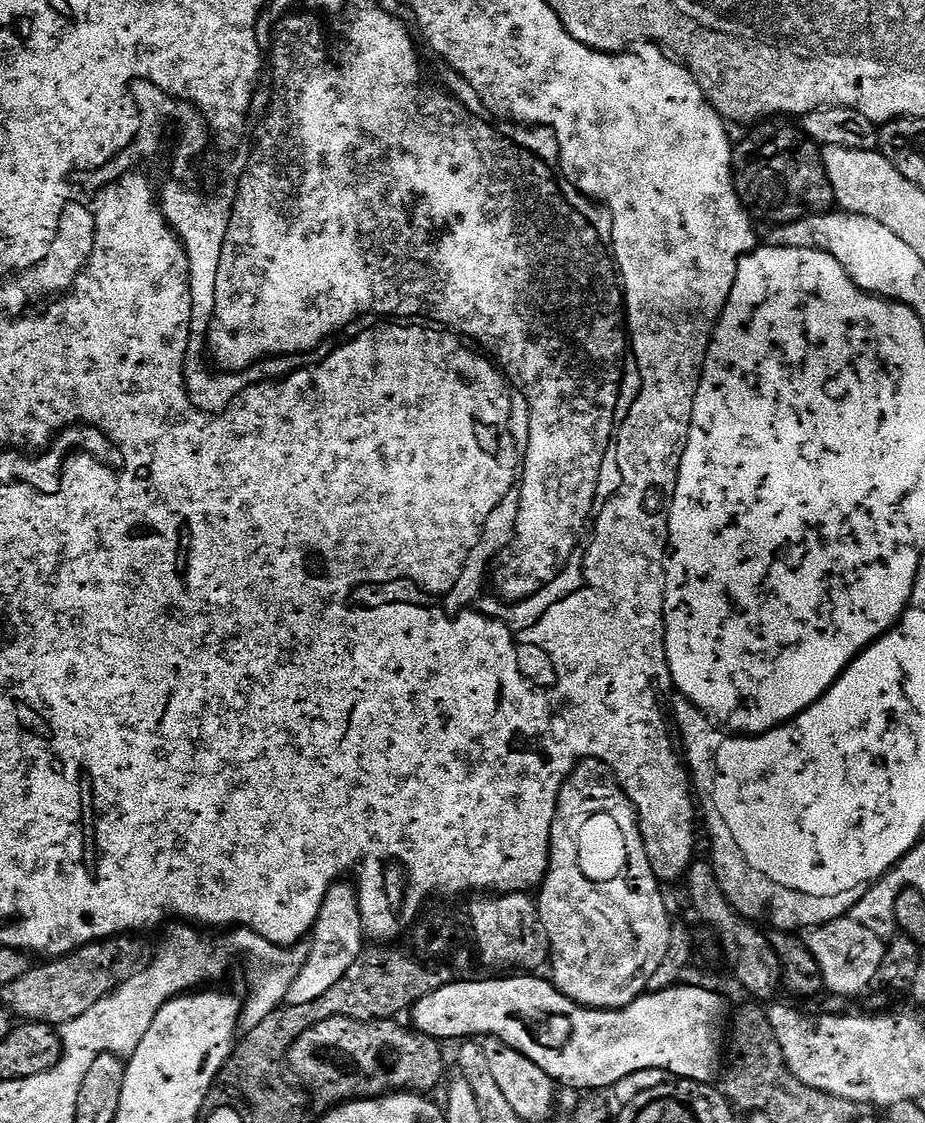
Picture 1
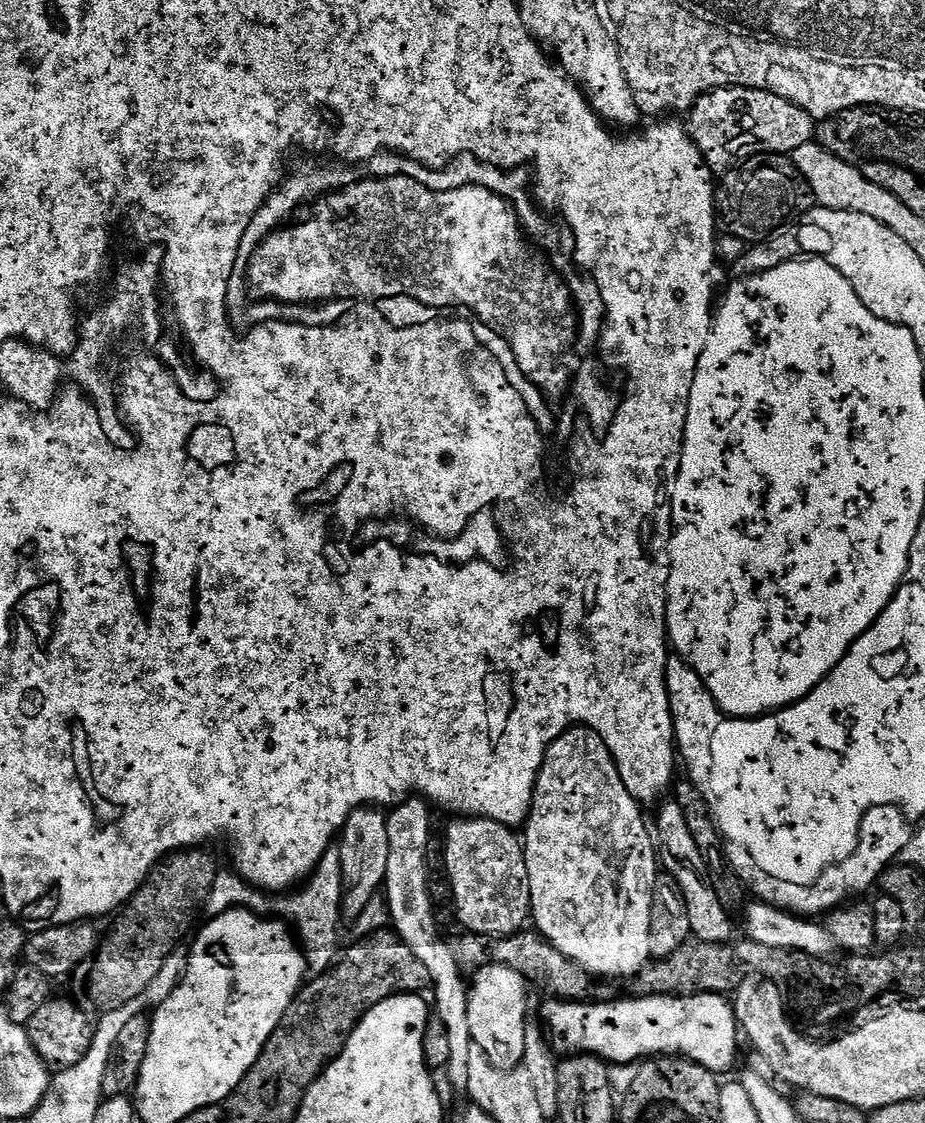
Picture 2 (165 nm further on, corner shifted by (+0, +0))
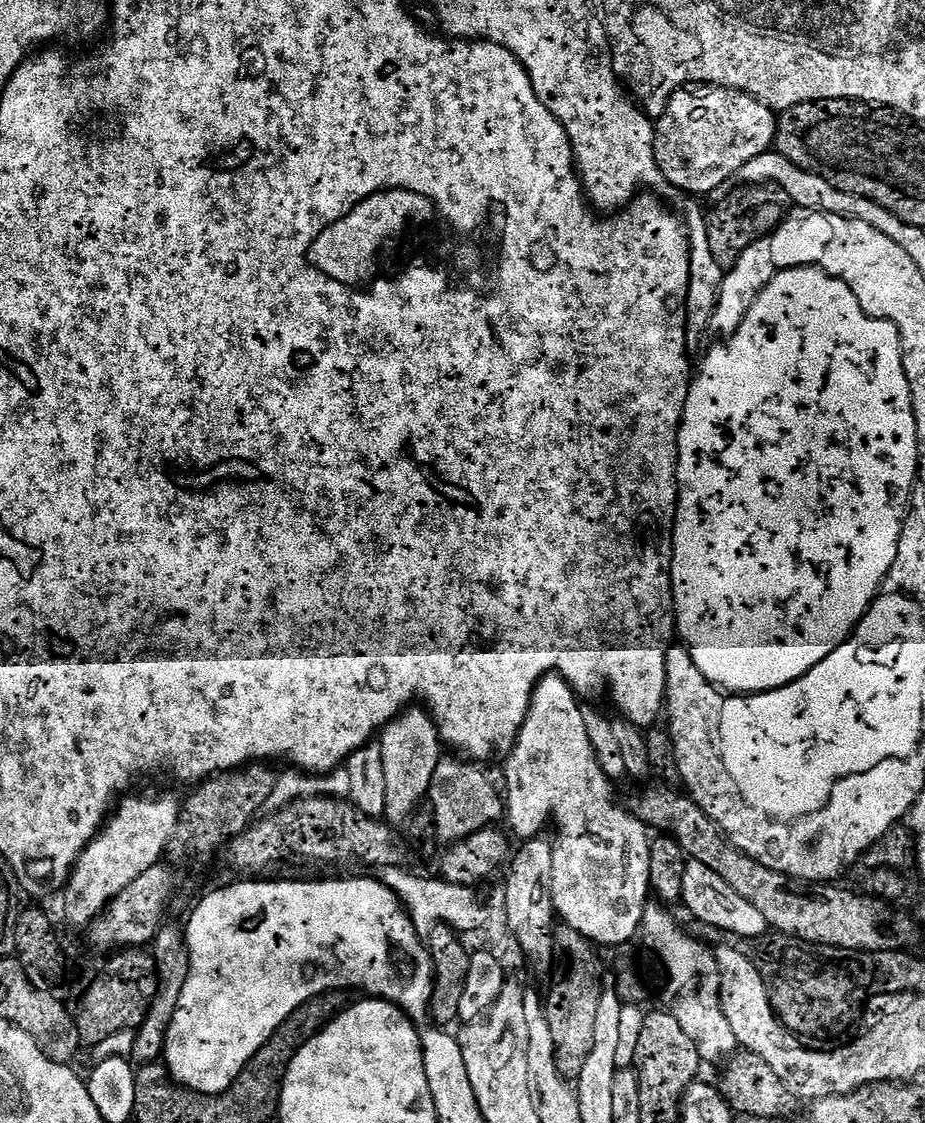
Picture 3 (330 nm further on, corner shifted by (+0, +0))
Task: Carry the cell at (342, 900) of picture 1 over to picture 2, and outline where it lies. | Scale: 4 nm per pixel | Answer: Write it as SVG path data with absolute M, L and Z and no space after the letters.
M379 807L355 808L348 815L338 837L340 877L344 880L342 908L355 918L370 901L377 899L386 878L386 865L390 863L390 834L387 815Z

